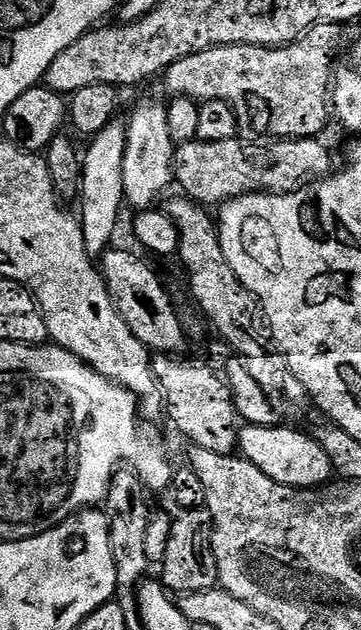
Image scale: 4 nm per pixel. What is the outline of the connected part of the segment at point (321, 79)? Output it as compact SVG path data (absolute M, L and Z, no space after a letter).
M317 24L293 44L284 48L257 48L254 44L224 44L199 54L191 54L166 69L163 74L165 88L172 97L188 96L198 102L223 100L241 114L247 108L249 124L261 138L312 139L322 135L331 118L331 85L335 79L333 59L341 48L342 25Z

